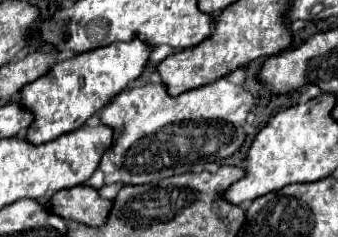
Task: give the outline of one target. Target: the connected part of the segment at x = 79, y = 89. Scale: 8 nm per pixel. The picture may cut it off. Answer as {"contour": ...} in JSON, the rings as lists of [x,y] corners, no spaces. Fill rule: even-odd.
{"contour":[[[135,38],[131,42],[109,44],[105,48],[97,48],[93,52],[57,62],[47,74],[29,82],[29,86],[21,90],[19,104],[33,114],[33,122],[27,128],[25,140],[37,146],[81,128],[87,118],[99,112],[101,106],[125,90],[127,84],[145,70],[149,54],[151,48]]]}

